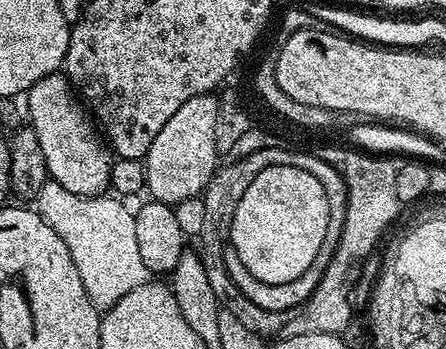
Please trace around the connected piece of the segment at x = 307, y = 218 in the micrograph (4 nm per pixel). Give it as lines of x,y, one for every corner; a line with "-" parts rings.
270,166
254,178
234,210
231,251
242,258
242,266
253,281
294,282
294,278
313,271
319,261
331,213
330,198
326,198
326,190
314,174
298,170
298,166

